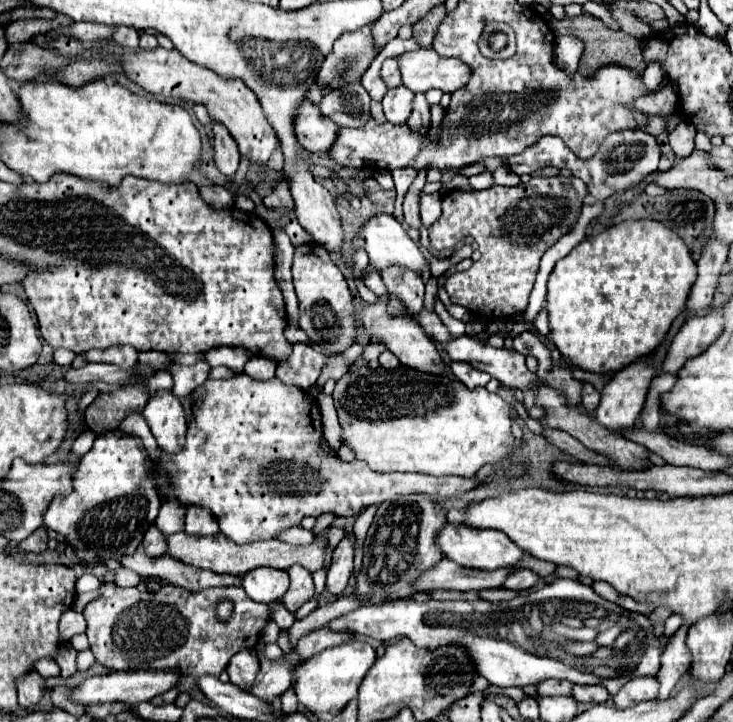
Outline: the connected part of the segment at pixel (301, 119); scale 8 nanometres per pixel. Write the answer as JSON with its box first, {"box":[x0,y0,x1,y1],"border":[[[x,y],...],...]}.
{"box":[294,101,338,153],"border":[[[302,101],[294,113],[294,133],[298,143],[310,153],[324,153],[338,135],[338,125],[326,119],[316,105]]]}

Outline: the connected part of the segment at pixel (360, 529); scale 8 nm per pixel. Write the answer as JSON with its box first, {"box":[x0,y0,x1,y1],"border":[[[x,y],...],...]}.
{"box":[353,504,379,551],"border":[[[379,504],[371,505],[366,508],[365,511],[361,511],[353,526],[353,532],[357,541],[361,545],[362,551],[364,551],[364,539],[366,538],[367,531],[374,520],[378,505]]]}

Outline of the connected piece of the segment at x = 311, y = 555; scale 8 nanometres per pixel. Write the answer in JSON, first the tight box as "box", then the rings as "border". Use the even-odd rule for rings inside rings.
{"box":[168,533,328,575],"border":[[[174,533],[168,537],[168,553],[176,559],[182,559],[182,563],[190,563],[198,569],[208,569],[212,573],[232,573],[232,575],[244,575],[256,567],[274,567],[274,569],[288,569],[294,563],[300,563],[308,571],[318,571],[324,567],[324,555],[326,555],[328,543],[324,537],[316,537],[310,545],[286,545],[278,539],[258,541],[258,543],[246,543],[236,545],[226,535],[212,535],[212,537],[198,537],[188,533]]]}

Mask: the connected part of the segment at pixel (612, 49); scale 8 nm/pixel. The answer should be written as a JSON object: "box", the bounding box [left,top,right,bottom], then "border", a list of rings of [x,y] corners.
{"box":[550,13,646,79],"border":[[[586,13],[580,17],[574,17],[574,19],[570,19],[570,17],[564,17],[562,21],[550,19],[550,27],[552,27],[554,35],[574,35],[584,41],[584,53],[582,53],[578,71],[586,79],[590,79],[604,65],[622,65],[622,67],[628,67],[636,73],[642,73],[646,67],[644,57],[642,57],[642,43],[638,37],[628,35],[624,31],[610,31],[610,27],[600,23],[600,19],[594,19]]]}

